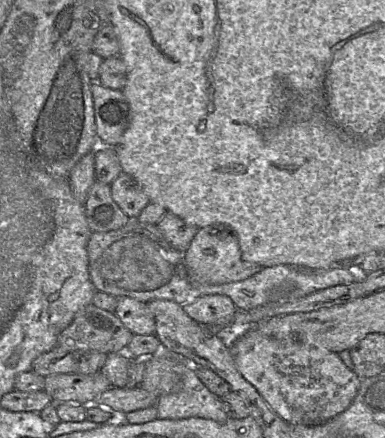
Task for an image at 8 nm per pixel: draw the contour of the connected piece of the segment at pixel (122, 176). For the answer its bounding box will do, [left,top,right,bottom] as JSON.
[110,171,150,218]

